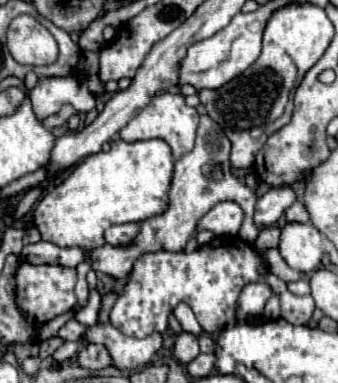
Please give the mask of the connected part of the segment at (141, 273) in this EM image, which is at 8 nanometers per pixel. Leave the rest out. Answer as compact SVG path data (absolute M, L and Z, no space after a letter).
M218 236L212 240L212 246L200 246L190 254L158 250L138 258L128 284L124 286L120 298L110 312L110 322L122 334L132 338L144 338L152 332L162 334L168 328L168 314L176 308L178 302L186 302L194 310L204 332L212 334L222 330L230 320L234 320L236 300L242 288L250 282L260 280L272 284L272 290L280 294L280 316L284 320L288 320L290 324L306 324L312 318L314 300L310 294L290 294L286 282L266 270L262 258L252 244L244 242L238 236Z

